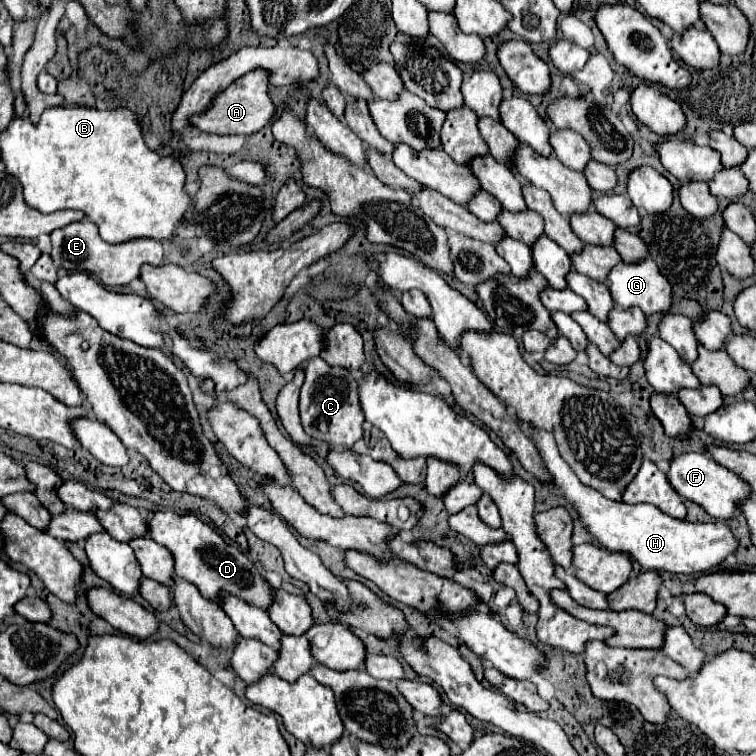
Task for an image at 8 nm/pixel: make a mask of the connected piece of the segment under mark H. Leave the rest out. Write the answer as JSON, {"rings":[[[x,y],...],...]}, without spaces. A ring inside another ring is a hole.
{"rings":[[[528,425],[528,439],[534,443],[544,469],[552,477],[552,487],[576,509],[582,527],[604,547],[610,551],[620,551],[634,557],[644,569],[652,571],[670,571],[670,573],[704,573],[718,563],[722,563],[728,555],[738,547],[730,527],[724,521],[714,523],[688,523],[674,519],[662,513],[658,507],[648,503],[624,503],[612,501],[600,495],[596,489],[582,485],[568,463],[558,455],[552,433],[536,429]]]}

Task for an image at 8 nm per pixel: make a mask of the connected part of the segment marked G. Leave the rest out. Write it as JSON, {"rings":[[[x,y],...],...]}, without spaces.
{"rings":[[[646,259],[642,263],[636,265],[628,265],[628,263],[620,263],[616,265],[610,275],[608,275],[608,289],[612,293],[612,299],[618,307],[622,309],[632,309],[632,307],[640,307],[642,313],[646,317],[654,315],[654,313],[668,313],[670,307],[674,305],[674,297],[672,297],[672,285],[670,281],[662,275],[660,267],[652,261]]]}

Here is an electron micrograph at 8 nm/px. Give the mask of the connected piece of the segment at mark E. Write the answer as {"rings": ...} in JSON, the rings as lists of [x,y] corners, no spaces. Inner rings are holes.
{"rings":[[[88,219],[74,221],[66,227],[60,227],[60,229],[52,231],[50,239],[52,239],[50,257],[56,265],[60,265],[60,269],[94,273],[104,285],[126,285],[126,283],[130,283],[132,279],[138,277],[142,263],[160,265],[162,257],[164,257],[162,241],[148,239],[148,237],[138,237],[138,239],[132,239],[132,241],[110,245],[110,243],[100,239],[96,225]]]}

